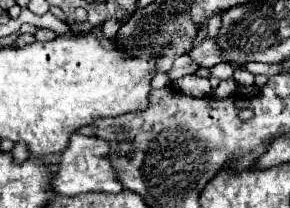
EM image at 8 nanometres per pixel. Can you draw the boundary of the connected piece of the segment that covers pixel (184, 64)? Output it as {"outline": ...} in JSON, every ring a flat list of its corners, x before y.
{"outline":[[180,55,180,57,176,57,176,61,174,61,174,67,172,67,172,71,170,71,170,79,176,81,176,79,180,79,180,77,184,77,184,75,196,73,198,69,200,69,200,63,192,63,188,55]]}

